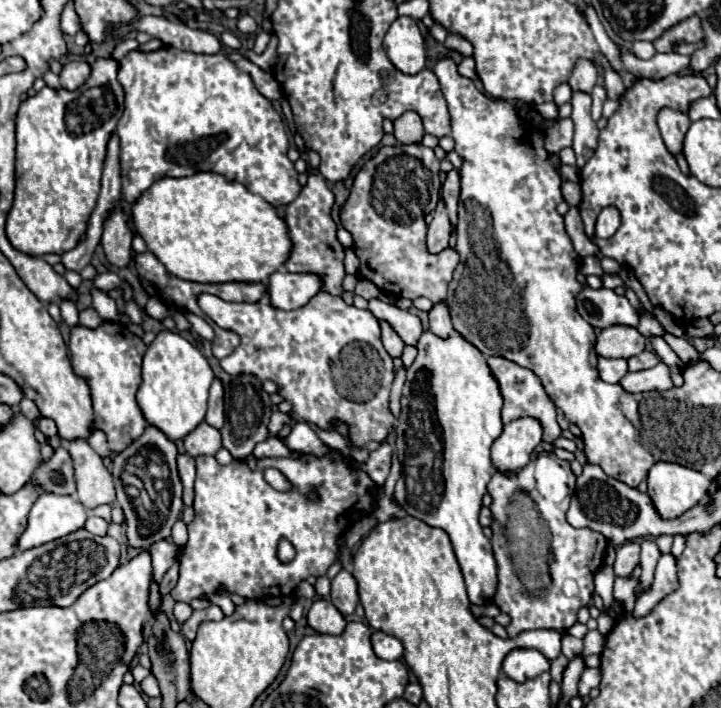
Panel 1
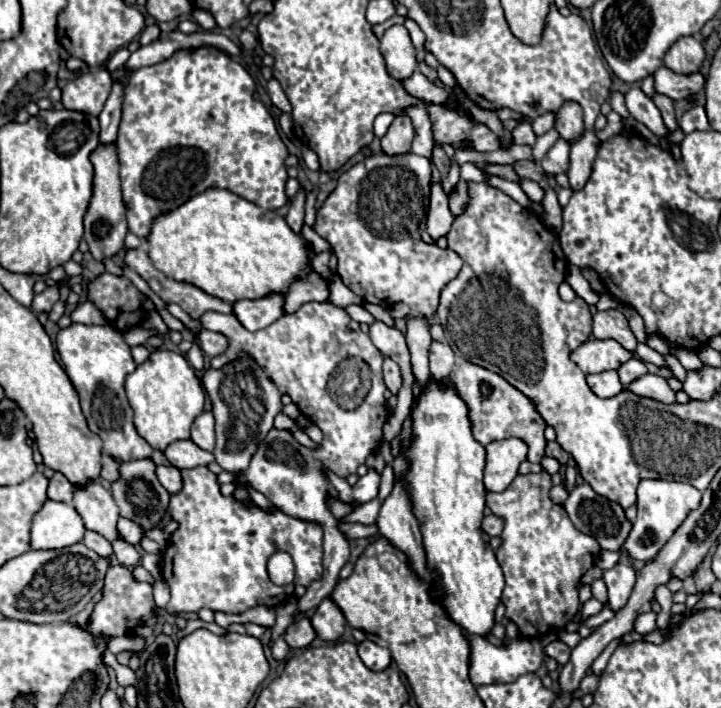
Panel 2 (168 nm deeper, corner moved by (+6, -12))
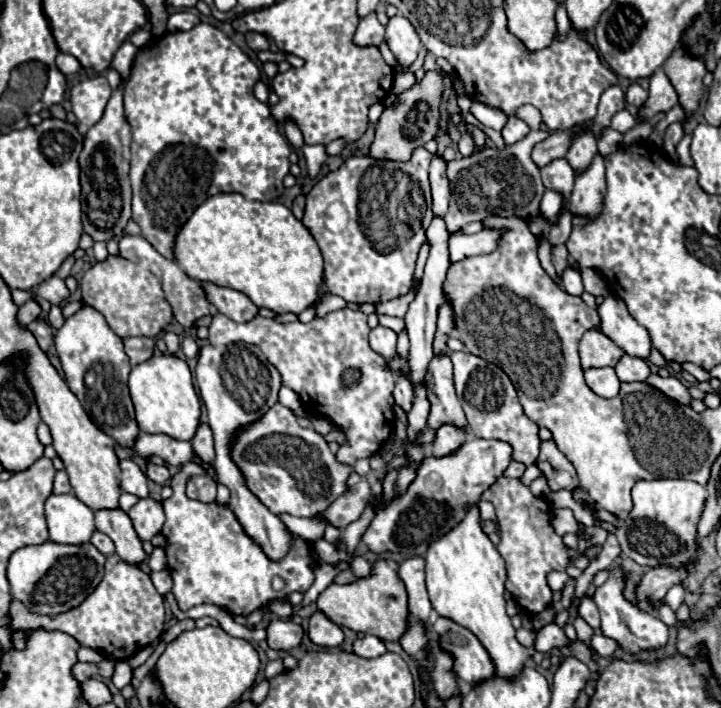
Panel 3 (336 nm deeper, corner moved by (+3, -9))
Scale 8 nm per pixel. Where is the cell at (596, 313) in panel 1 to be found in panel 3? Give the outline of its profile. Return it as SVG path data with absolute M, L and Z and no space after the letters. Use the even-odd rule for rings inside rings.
M606 297L598 307L602 333L610 337L626 355L648 359L652 351L652 341L648 331L632 319L628 307L618 297Z

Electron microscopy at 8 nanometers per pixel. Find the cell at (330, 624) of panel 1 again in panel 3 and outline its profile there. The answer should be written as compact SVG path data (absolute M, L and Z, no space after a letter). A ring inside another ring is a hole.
M272 619L270 625L266 627L266 643L270 649L276 651L290 651L300 645L302 641L302 627L294 621L284 621L284 619Z

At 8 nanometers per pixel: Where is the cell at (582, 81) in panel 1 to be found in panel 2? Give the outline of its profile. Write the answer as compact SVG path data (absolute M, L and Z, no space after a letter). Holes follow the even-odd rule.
M563 102L563 106L557 112L555 128L559 136L563 136L567 142L573 142L577 136L581 136L583 128L583 108L577 102Z

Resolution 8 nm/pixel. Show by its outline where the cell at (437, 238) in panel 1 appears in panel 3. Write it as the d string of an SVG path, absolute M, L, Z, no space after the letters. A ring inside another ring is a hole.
M434 155L430 163L430 185L432 185L434 213L446 213L450 201L450 183L446 177L446 159L440 155Z

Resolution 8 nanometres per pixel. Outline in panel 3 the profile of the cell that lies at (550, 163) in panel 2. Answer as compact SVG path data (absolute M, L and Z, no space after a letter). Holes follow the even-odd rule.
M560 159L560 161L552 161L552 165L546 165L542 169L542 183L546 189L562 193L562 209L568 209L568 199L574 185L574 173L568 161Z

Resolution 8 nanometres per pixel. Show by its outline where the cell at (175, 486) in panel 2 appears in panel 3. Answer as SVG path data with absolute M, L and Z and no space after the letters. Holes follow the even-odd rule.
M148 461L148 467L146 467L146 475L148 475L148 479L152 479L154 483L160 483L160 485L168 483L168 479L170 479L170 473L168 473L166 467L158 467L150 461Z

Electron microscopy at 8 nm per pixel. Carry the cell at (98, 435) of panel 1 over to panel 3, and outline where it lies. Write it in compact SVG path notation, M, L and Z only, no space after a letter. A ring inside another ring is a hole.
M126 459L126 461L120 461L120 485L126 493L132 493L136 497L148 497L149 489L146 487L146 475L142 473L142 469Z

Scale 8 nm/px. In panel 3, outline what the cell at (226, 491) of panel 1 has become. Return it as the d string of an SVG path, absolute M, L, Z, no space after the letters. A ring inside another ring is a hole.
M182 465L182 469L170 479L170 487L174 491L172 497L162 503L166 513L166 523L162 529L162 535L166 537L164 549L168 557L168 571L174 579L172 593L178 601L178 607L188 611L194 605L210 603L226 609L232 615L248 615L272 599L286 599L294 591L306 593L314 583L312 543L296 537L296 545L292 545L292 553L288 553L284 561L268 561L264 551L244 537L244 529L240 529L236 517L232 517L228 505L218 505L216 501L200 503L186 497L188 477L202 473L202 465ZM276 575L286 581L282 591L272 589L272 577Z

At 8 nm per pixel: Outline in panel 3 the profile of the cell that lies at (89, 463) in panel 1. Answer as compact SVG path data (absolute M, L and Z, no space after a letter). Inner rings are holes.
M102 509L96 511L96 529L106 533L114 545L116 553L130 565L140 565L146 561L146 553L142 549L142 541L136 535L130 517L122 509Z

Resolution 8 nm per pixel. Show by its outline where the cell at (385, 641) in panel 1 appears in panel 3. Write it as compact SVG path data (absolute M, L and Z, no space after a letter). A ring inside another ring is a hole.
M364 635L364 637L354 641L354 653L360 655L360 657L370 659L370 657L380 657L380 653L386 653L386 647L378 637Z

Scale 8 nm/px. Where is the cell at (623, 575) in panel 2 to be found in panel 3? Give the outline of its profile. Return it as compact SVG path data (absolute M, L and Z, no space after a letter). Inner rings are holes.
M610 569L610 577L604 585L596 587L592 599L600 609L600 619L602 619L602 635L610 637L618 643L618 647L626 653L640 653L648 649L660 649L666 647L668 643L668 627L652 613L640 611L638 607L630 605L624 595L624 569Z

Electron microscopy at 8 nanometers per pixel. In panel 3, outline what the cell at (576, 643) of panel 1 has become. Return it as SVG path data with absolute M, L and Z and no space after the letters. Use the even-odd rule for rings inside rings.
M548 623L544 625L538 633L536 633L536 651L550 651L554 647L564 647L568 645L570 639L564 635L564 629L558 625L558 623Z

